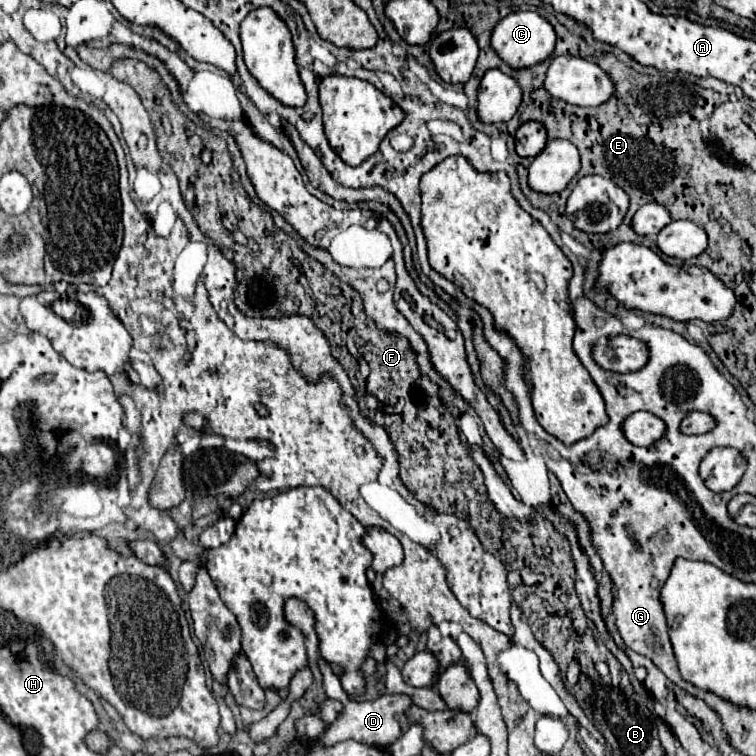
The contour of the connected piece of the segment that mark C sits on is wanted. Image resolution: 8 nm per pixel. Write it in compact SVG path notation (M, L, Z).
M518 11L518 13L506 15L494 27L494 31L492 31L492 47L494 47L494 51L498 51L498 55L510 67L514 67L514 69L532 67L536 63L546 61L554 53L554 47L556 47L556 31L538 13L534 13L534 11Z

